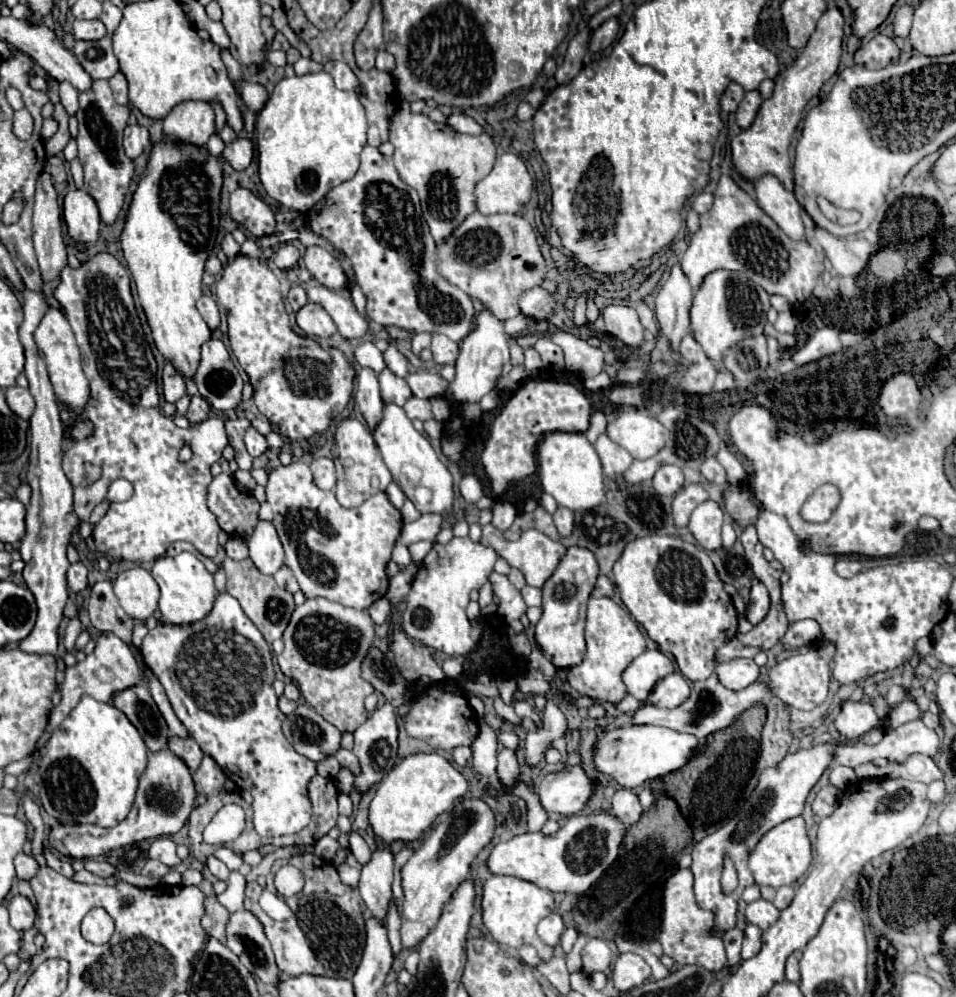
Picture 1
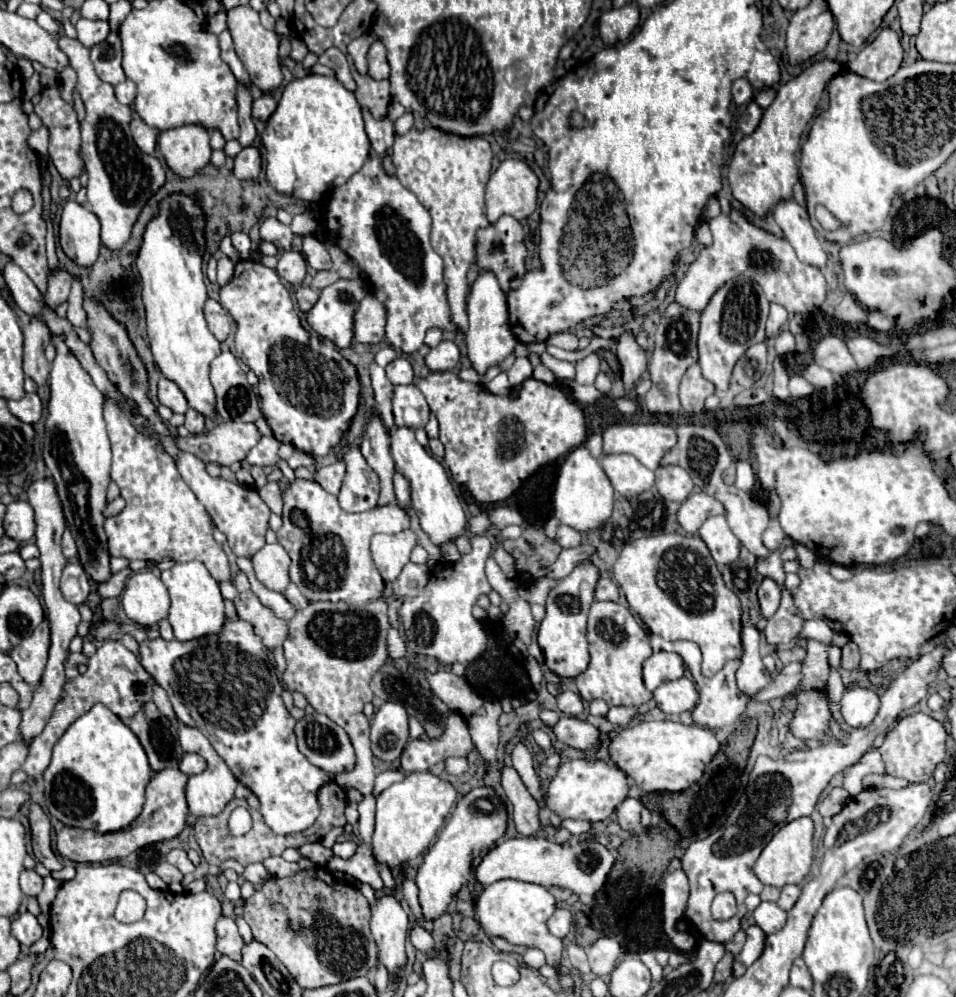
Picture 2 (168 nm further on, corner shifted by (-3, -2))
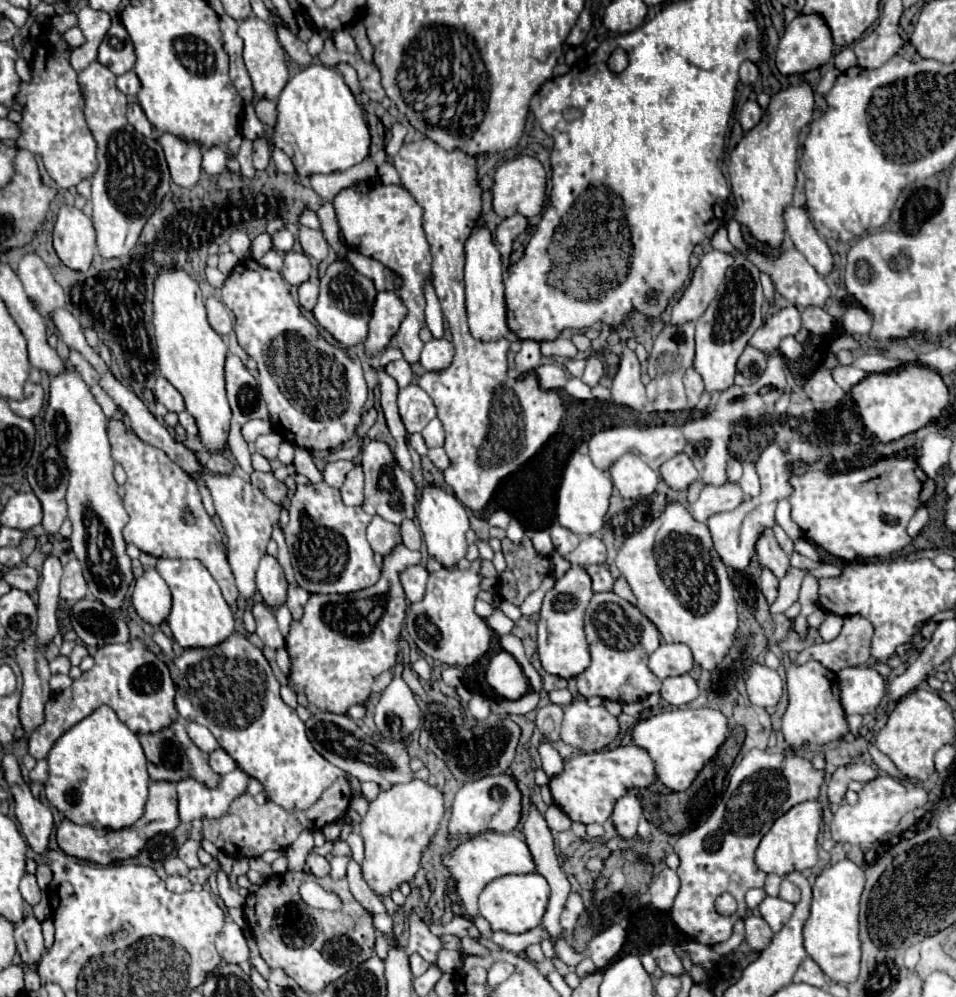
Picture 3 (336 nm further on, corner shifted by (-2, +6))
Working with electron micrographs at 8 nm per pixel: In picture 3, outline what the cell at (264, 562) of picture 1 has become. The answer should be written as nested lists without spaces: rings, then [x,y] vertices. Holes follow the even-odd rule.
[[[265,554],[259,562],[257,568],[257,590],[261,592],[263,600],[267,606],[275,608],[277,604],[285,602],[285,592],[287,592],[287,580],[283,574],[281,564],[277,562],[275,556]]]

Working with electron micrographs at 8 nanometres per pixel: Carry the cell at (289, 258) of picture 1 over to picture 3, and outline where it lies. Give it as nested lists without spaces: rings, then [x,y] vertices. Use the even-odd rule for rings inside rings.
[[[287,252],[285,254],[285,264],[283,264],[283,278],[289,282],[289,284],[303,284],[305,280],[309,280],[309,270],[311,270],[311,264],[309,264],[309,258],[307,254],[303,252]]]

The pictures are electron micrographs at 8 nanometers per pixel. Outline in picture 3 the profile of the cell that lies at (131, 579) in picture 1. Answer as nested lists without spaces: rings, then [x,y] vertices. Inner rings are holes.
[[[147,568],[135,580],[131,602],[141,620],[153,626],[167,620],[171,612],[171,592],[155,568]]]

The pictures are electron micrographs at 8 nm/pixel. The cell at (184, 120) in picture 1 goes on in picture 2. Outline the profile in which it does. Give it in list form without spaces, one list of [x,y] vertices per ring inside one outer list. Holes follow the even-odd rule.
[[[182,126],[166,130],[158,138],[160,154],[168,168],[182,176],[196,176],[210,162],[210,136],[204,126]]]

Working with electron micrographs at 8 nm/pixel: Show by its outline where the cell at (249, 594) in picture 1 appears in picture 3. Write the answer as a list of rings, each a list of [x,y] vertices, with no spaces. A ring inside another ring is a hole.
[[[253,602],[251,610],[253,610],[255,622],[257,622],[257,630],[255,632],[263,640],[263,644],[269,646],[269,648],[273,648],[273,650],[283,648],[285,646],[283,634],[279,632],[279,626],[277,626],[273,610],[267,608],[267,604],[263,604],[263,602]]]

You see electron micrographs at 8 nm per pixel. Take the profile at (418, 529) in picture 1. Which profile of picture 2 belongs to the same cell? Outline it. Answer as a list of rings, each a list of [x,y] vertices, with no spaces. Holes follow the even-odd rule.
[[[402,530],[398,534],[374,534],[370,550],[374,564],[384,580],[396,580],[406,562],[410,560],[410,552],[416,546],[416,536],[410,530]]]

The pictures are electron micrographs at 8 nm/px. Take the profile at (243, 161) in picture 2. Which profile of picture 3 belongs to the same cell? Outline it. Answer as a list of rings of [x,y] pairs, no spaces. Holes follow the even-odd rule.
[[[255,140],[253,142],[253,166],[255,166],[255,170],[265,170],[269,164],[269,156],[271,156],[269,144],[265,140]]]

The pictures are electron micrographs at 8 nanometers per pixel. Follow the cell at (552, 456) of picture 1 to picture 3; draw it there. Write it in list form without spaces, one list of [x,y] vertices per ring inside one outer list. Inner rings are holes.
[[[573,452],[573,456],[567,462],[567,468],[563,472],[561,486],[557,492],[557,520],[559,520],[559,524],[579,536],[597,534],[605,522],[611,490],[613,490],[613,484],[611,484],[609,474],[595,468],[595,464],[591,464],[591,458],[587,454]]]

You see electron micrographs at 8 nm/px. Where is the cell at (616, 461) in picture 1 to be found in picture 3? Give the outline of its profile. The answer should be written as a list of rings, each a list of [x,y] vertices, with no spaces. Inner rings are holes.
[[[623,454],[619,460],[615,460],[615,464],[609,468],[609,474],[619,494],[631,500],[653,494],[659,480],[657,472],[635,454]]]

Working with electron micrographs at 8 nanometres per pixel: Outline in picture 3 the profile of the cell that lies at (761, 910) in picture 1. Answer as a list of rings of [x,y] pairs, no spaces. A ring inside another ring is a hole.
[[[767,896],[761,904],[759,904],[759,914],[761,918],[771,926],[773,932],[779,932],[783,928],[783,924],[791,918],[793,914],[793,904],[781,900],[781,898],[773,898]]]

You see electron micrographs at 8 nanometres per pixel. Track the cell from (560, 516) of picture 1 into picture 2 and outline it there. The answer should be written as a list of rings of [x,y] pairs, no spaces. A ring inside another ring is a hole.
[[[560,526],[558,532],[556,532],[556,542],[558,542],[562,548],[576,548],[576,546],[580,546],[582,536],[580,536],[580,532],[576,532],[574,528]]]

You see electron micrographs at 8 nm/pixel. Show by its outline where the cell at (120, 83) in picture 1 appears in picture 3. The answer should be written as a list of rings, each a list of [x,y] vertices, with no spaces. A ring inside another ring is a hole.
[[[131,70],[131,72],[125,72],[123,76],[117,78],[117,88],[123,92],[123,94],[137,94],[139,88],[141,88],[141,82],[137,78],[137,74]]]

